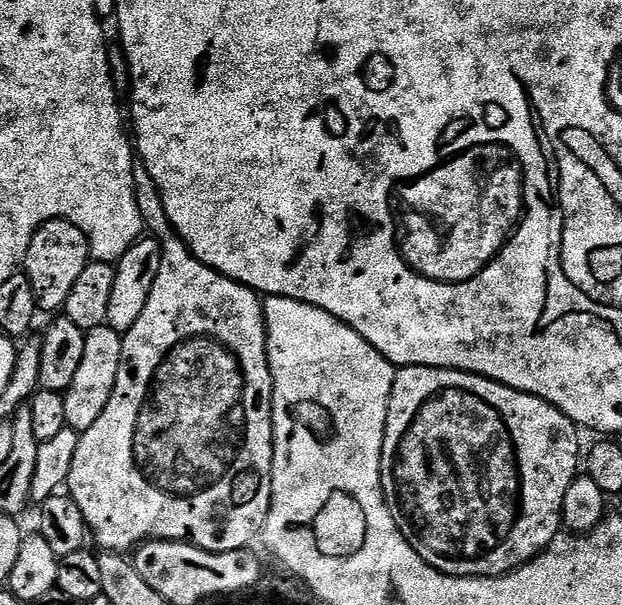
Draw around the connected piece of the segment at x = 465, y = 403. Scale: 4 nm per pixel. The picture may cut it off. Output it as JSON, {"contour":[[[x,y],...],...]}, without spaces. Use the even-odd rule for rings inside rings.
{"contour":[[[404,366],[396,369],[393,388],[387,401],[387,423],[383,441],[385,477],[381,480],[389,512],[393,520],[397,520],[397,528],[401,528],[411,539],[421,560],[425,560],[443,574],[452,574],[458,578],[496,578],[513,572],[518,566],[524,566],[534,560],[561,532],[565,492],[569,492],[569,484],[575,482],[581,470],[578,433],[580,434],[580,431],[571,418],[565,416],[553,404],[500,382],[494,382],[492,378],[466,374],[464,370],[442,370],[436,366]],[[502,550],[503,555],[500,556],[499,562],[491,562]]]}

